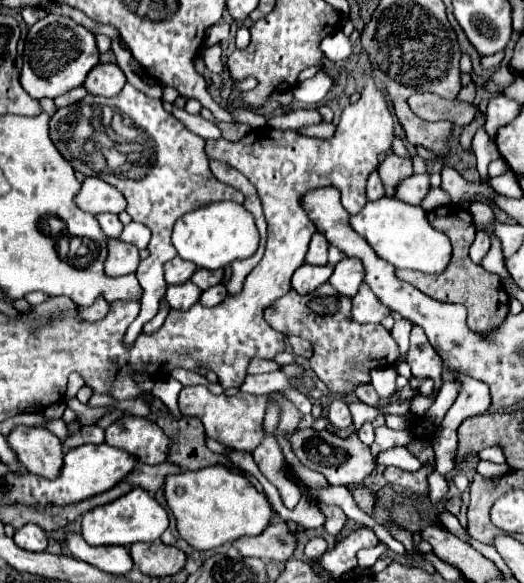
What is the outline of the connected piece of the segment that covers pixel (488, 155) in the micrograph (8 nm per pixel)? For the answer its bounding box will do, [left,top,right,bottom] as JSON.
[472,127,500,177]

